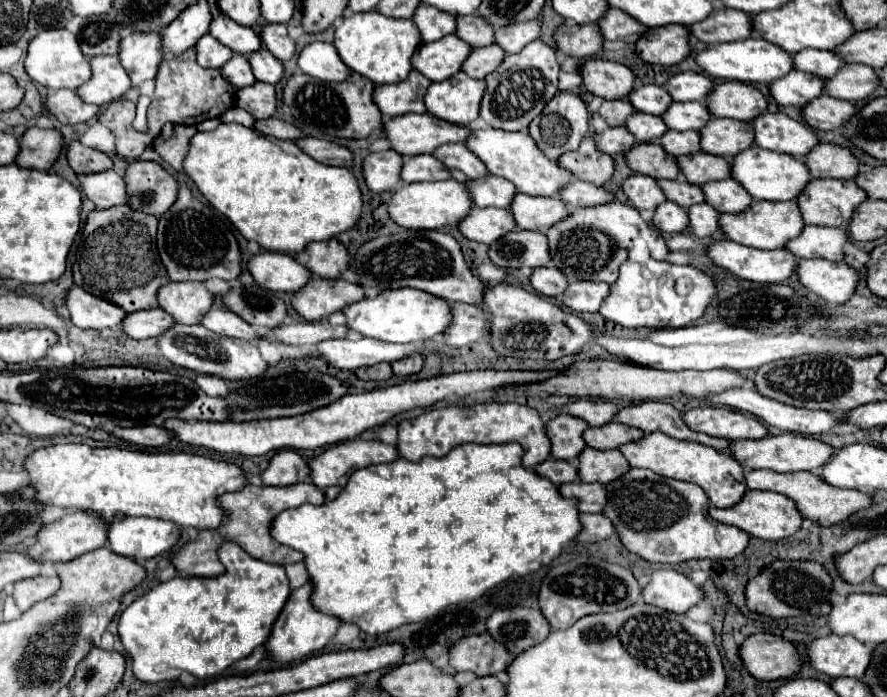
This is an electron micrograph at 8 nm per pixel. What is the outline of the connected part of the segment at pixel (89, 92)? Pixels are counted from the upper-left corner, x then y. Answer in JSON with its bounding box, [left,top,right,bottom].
[76,56,130,104]

